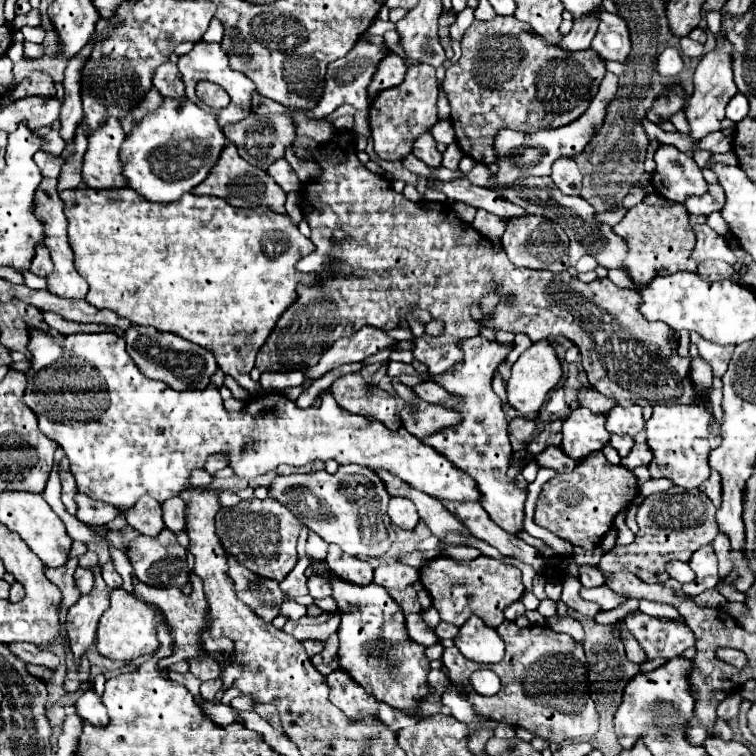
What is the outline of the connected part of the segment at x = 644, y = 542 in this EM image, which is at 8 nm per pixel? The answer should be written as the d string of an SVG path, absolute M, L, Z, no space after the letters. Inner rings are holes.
M672 487L664 493L654 493L646 497L640 505L640 517L636 517L640 531L636 533L636 539L630 545L614 547L612 551L608 551L598 563L598 567L606 573L616 573L618 569L626 569L646 583L666 583L670 579L670 575L666 573L668 561L674 559L690 561L696 549L714 541L714 537L718 535L714 511L716 507L712 505L712 501L708 501L708 497L700 489L688 491L688 489Z

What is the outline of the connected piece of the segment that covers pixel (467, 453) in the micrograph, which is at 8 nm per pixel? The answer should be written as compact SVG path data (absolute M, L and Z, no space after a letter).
M472 337L464 339L460 347L464 351L464 359L450 371L438 375L436 381L446 391L464 397L464 403L458 403L456 399L444 403L446 407L452 407L462 415L462 423L456 427L442 429L440 433L426 437L424 441L432 449L438 449L438 453L442 453L442 457L446 457L456 469L470 475L478 483L482 497L486 497L486 501L482 501L482 507L486 509L490 519L506 533L518 535L524 531L522 521L526 493L514 485L514 479L506 477L512 447L508 441L508 423L502 411L502 403L492 391L492 373L506 359L512 345L500 345L498 341L488 341L484 337Z

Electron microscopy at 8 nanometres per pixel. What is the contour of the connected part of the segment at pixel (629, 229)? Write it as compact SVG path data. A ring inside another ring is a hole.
M638 203L632 207L626 217L614 225L614 231L624 237L630 245L630 255L624 261L624 267L630 271L630 277L634 283L650 283L658 275L670 275L676 271L690 271L696 273L708 282L723 279L730 279L736 269L730 263L700 263L695 265L695 261L688 253L694 253L696 245L696 235L692 231L692 225L688 223L688 211L680 203L672 205L660 205L660 207L648 207L644 203ZM700 265L704 265L701 269Z

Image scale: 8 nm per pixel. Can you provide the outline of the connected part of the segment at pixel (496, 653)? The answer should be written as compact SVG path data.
M472 615L454 637L460 653L478 663L498 663L504 657L504 641L498 637L496 629L490 629L480 617Z

